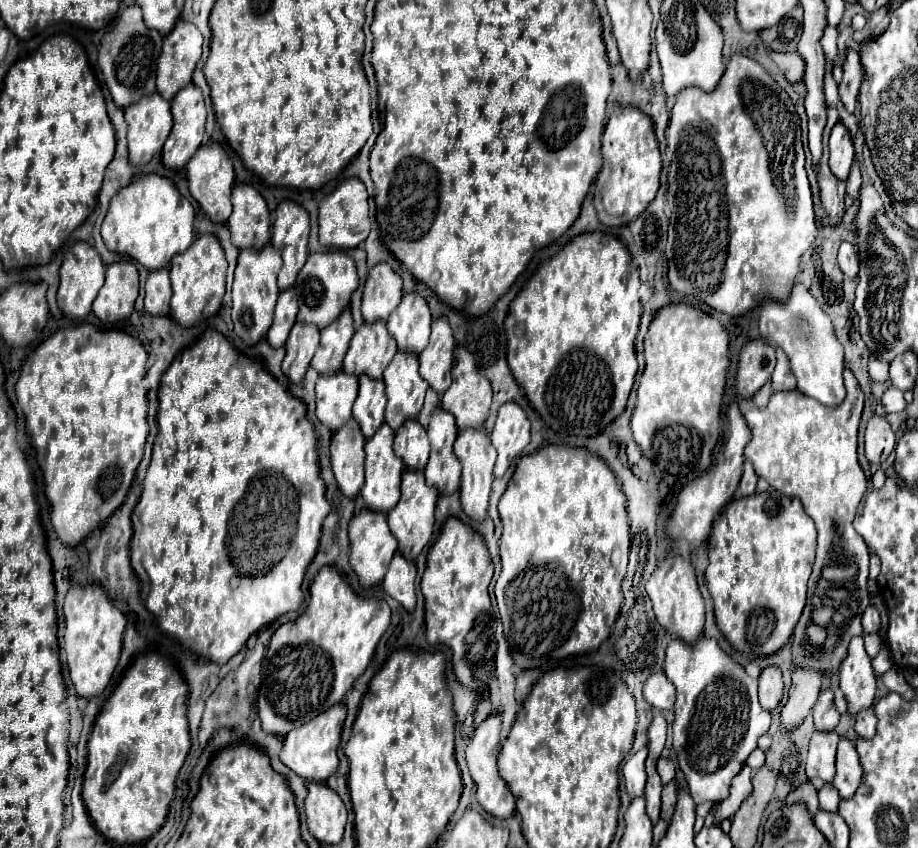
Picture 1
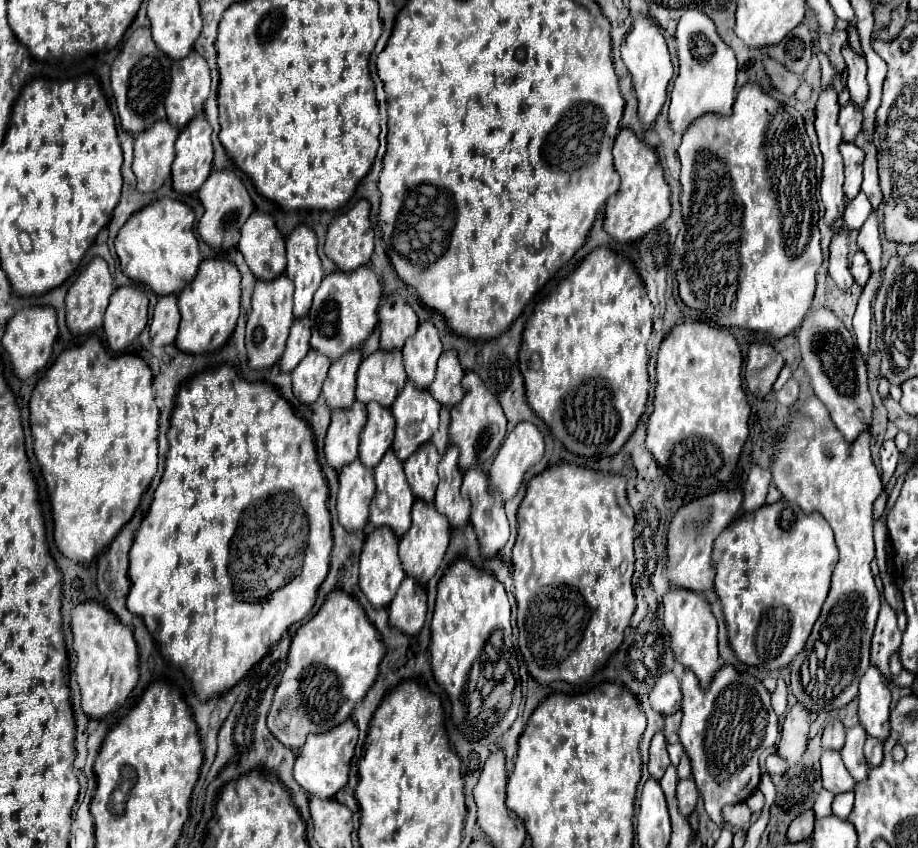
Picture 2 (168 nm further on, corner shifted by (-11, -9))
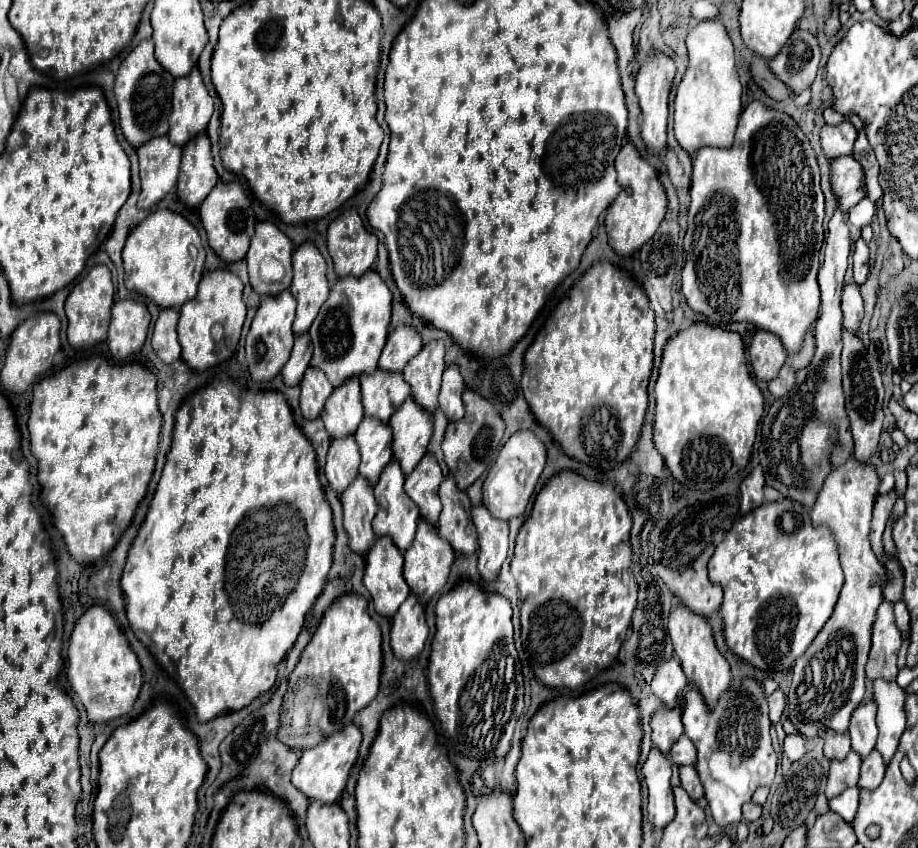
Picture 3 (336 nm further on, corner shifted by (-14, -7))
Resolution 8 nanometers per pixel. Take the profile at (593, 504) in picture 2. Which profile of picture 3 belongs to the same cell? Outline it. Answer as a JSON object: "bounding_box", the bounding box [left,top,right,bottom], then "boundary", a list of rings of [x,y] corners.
{"bounding_box":[510,472,638,688],"boundary":[[[560,472],[554,478],[546,482],[546,486],[538,492],[534,500],[532,514],[526,518],[522,524],[518,538],[516,538],[516,548],[514,556],[510,562],[510,572],[518,584],[518,596],[520,596],[520,612],[522,612],[522,644],[524,650],[530,656],[530,666],[534,670],[534,676],[548,688],[578,688],[584,686],[588,680],[592,680],[598,672],[606,670],[618,656],[618,650],[626,638],[632,612],[636,608],[636,596],[638,596],[638,584],[634,580],[634,574],[630,572],[632,566],[632,548],[630,548],[630,528],[632,528],[632,518],[628,512],[628,506],[622,502],[622,496],[610,482],[592,482],[582,478],[576,472]]]}

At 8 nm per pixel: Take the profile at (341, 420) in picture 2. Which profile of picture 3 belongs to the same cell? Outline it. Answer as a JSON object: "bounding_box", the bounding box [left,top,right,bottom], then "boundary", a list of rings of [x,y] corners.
{"bounding_box":[324,436,360,496],"boundary":[[[354,436],[332,440],[328,450],[328,460],[324,474],[330,482],[330,488],[340,496],[358,476],[360,466],[360,450],[354,442]]]}

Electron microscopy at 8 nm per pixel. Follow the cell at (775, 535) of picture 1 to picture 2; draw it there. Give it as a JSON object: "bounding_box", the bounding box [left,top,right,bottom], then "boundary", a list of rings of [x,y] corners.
{"bounding_box":[715,500,837,670],"boundary":[[[779,500],[771,506],[765,504],[755,512],[741,514],[717,536],[715,592],[723,604],[731,648],[741,662],[767,670],[779,670],[791,664],[791,660],[803,650],[821,612],[837,558],[833,530],[827,520],[819,512],[805,514],[795,502],[787,500]]]}

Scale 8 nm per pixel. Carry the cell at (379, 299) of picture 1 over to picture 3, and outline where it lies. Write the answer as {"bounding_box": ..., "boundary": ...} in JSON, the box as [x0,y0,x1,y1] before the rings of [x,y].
{"bounding_box":[378,326,422,372],"boundary":[[[398,326],[390,332],[378,366],[386,372],[402,372],[418,350],[422,350],[420,334],[412,326]]]}

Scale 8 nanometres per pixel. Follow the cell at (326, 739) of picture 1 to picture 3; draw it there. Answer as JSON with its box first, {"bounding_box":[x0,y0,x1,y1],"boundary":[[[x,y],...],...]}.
{"bounding_box":[292,724,362,804],"boundary":[[[348,724],[346,728],[334,732],[326,740],[322,740],[318,746],[304,750],[298,766],[292,772],[292,784],[302,794],[306,794],[306,798],[310,798],[310,800],[320,800],[320,802],[328,802],[328,804],[338,802],[342,790],[346,788],[350,768],[354,766],[354,762],[358,758],[360,742],[362,742],[362,732],[358,730],[356,724]]]}

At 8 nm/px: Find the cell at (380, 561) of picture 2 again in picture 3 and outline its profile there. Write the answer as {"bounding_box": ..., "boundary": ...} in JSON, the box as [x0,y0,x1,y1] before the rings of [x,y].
{"bounding_box":[364,538,410,618],"boundary":[[[378,538],[366,554],[364,586],[368,588],[378,614],[392,618],[408,598],[410,588],[402,576],[404,558],[390,538]]]}

